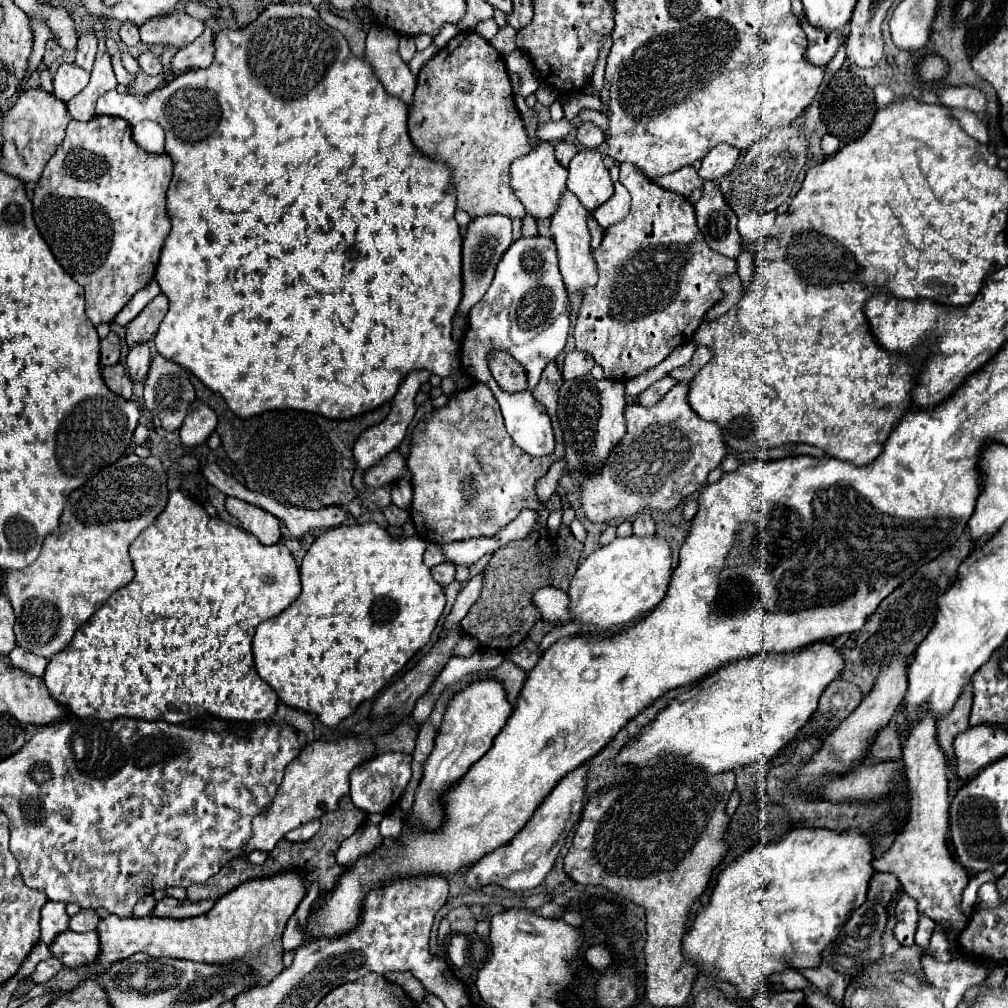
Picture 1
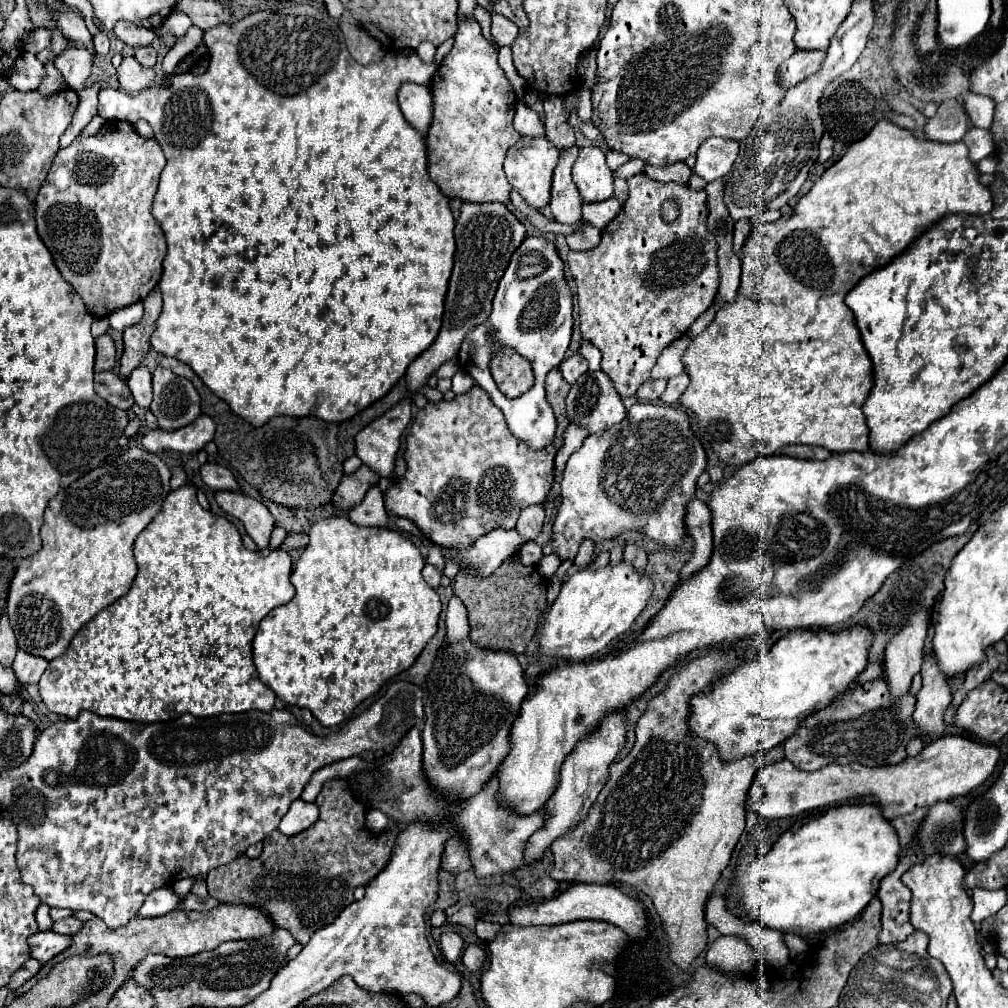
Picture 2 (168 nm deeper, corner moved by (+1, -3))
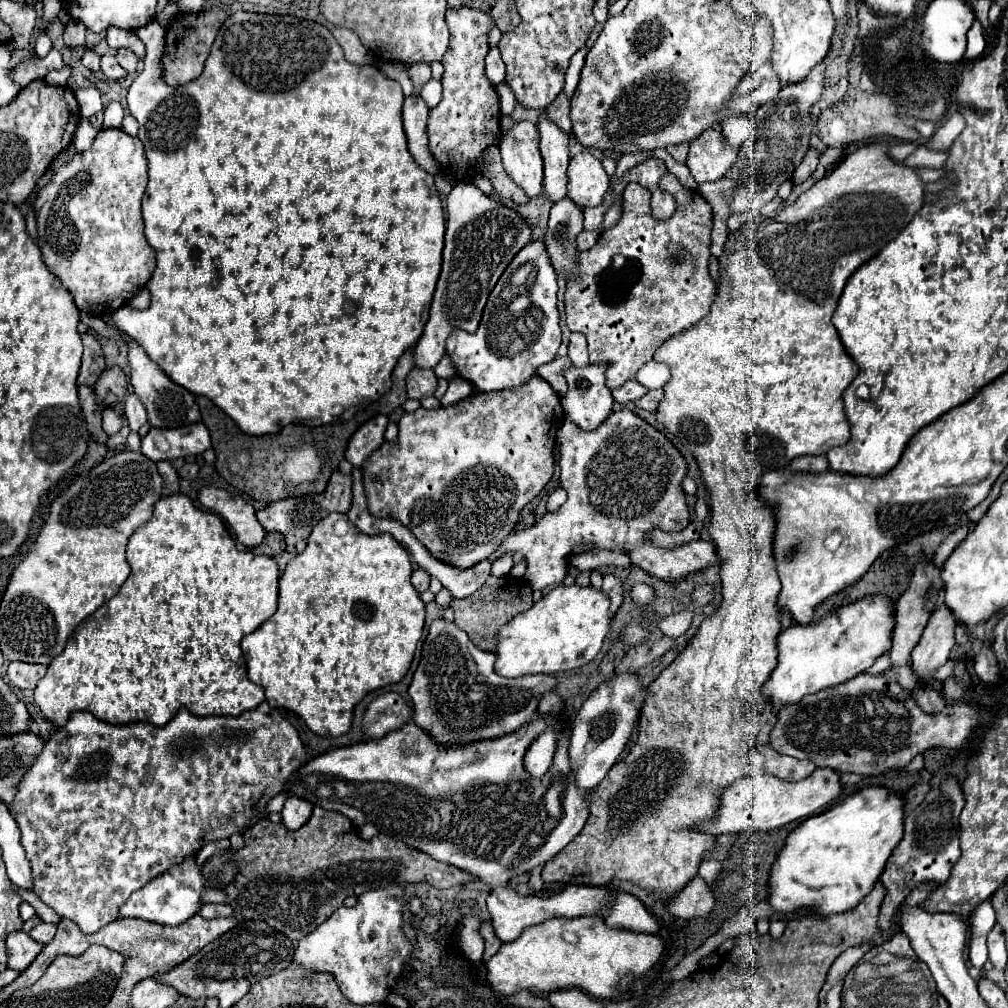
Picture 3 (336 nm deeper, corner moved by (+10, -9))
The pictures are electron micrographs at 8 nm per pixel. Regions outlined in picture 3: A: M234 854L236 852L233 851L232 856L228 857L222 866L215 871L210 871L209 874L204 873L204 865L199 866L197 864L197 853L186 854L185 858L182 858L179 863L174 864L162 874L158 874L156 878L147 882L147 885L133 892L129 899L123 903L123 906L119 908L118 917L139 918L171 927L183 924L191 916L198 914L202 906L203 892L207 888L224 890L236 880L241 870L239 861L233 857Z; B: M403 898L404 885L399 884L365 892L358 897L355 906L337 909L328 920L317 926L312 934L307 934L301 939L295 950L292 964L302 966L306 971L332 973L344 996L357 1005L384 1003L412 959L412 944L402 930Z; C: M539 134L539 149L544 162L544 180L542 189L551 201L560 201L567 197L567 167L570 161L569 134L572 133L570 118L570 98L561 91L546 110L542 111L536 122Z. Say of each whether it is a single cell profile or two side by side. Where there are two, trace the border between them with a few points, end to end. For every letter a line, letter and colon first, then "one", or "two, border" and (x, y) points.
A: one
B: one
C: two, border (544, 110), (550, 119), (569, 133)

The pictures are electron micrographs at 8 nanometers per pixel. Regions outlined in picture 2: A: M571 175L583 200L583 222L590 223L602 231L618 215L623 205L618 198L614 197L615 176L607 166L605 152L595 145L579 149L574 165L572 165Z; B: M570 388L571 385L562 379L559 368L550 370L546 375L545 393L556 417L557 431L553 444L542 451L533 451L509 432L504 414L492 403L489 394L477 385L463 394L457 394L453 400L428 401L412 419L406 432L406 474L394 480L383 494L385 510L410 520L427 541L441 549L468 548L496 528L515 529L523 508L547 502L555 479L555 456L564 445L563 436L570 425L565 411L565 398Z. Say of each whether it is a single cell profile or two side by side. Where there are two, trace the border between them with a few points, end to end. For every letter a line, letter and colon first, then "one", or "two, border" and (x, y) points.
A: two, border (613, 196), (602, 201), (583, 203)
B: one

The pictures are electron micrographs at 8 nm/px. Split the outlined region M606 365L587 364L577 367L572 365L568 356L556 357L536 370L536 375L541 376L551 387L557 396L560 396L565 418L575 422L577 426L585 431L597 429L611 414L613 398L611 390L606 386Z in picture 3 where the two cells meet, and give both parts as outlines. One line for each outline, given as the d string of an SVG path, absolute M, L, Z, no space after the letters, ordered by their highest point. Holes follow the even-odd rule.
M568 356L556 357L541 366L536 370L536 375L541 376L551 387L560 399L564 398L568 391L568 384L566 382L563 372L571 367L572 363Z
M587 364L587 366L577 367L572 365L563 374L568 384L568 391L561 399L565 418L575 422L577 426L585 431L597 429L597 425L602 424L611 414L613 398L611 390L606 386L605 377L606 365Z

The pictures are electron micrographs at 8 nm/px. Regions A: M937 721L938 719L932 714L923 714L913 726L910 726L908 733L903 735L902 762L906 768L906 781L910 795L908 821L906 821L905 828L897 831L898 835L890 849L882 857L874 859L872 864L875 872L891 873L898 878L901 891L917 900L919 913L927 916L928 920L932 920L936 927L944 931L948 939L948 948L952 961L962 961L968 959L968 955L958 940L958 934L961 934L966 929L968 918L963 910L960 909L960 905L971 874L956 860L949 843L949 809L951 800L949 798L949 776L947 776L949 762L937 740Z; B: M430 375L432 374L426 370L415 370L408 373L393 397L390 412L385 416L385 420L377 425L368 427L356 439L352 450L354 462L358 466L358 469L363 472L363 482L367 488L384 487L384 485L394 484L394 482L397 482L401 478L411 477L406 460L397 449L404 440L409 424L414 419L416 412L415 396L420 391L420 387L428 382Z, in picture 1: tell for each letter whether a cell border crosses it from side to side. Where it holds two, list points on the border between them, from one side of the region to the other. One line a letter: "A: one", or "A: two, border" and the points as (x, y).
A: one
B: two, border (396, 450), (380, 458), (363, 473)

